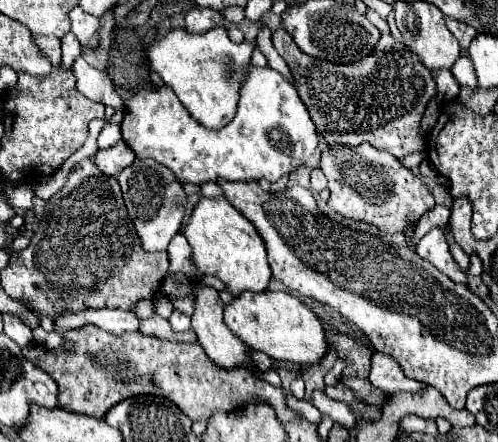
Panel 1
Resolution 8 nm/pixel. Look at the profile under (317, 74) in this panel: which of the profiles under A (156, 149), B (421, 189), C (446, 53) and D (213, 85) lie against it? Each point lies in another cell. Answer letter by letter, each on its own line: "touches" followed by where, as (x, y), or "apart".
A: touches (306, 108)
B: touches (372, 146)
C: touches (418, 59)
D: apart

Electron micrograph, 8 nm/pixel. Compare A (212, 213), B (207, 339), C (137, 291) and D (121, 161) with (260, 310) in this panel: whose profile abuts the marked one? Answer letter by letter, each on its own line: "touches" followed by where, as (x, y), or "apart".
A: touches (250, 291)
B: touches (235, 332)
C: apart
D: apart

